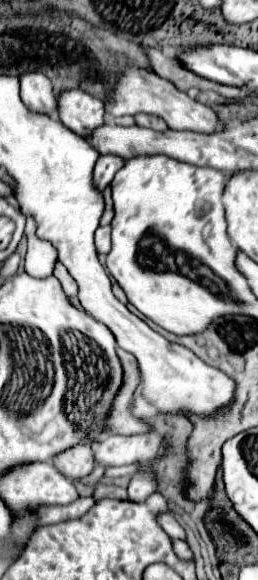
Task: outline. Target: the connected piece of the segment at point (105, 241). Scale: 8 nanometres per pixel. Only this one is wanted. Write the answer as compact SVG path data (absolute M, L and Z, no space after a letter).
M100 226L96 230L94 244L96 244L98 254L108 254L110 252L110 226Z

